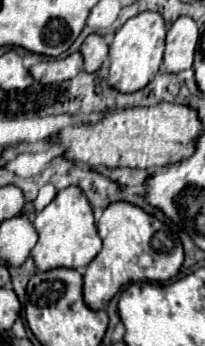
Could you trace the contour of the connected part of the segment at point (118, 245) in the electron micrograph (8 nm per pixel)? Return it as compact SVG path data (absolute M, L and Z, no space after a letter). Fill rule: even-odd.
M126 201L112 203L104 209L98 221L98 235L102 239L102 251L92 259L84 273L84 301L94 311L104 309L110 299L128 283L170 281L184 263L182 243L172 237L170 229L140 207ZM142 253L152 257L152 265L146 269L138 265L138 257Z

